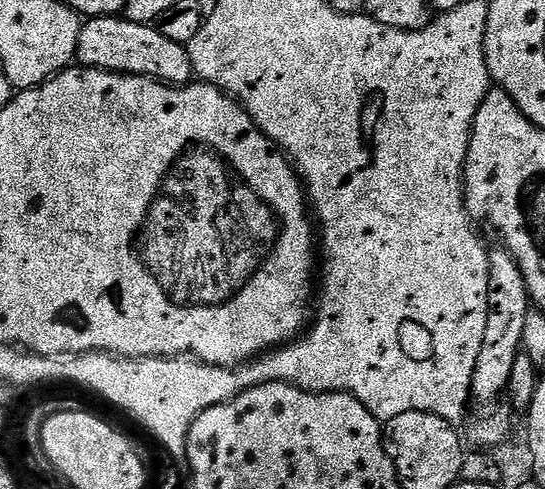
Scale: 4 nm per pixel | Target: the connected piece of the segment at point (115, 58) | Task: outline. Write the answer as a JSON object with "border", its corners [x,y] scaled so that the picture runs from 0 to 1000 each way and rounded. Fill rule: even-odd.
{"border":[[[226,33],[160,37],[145,57],[138,117],[160,139],[204,143],[209,151],[261,151],[308,172],[354,151],[338,88],[310,82],[283,51],[235,45]]]}

